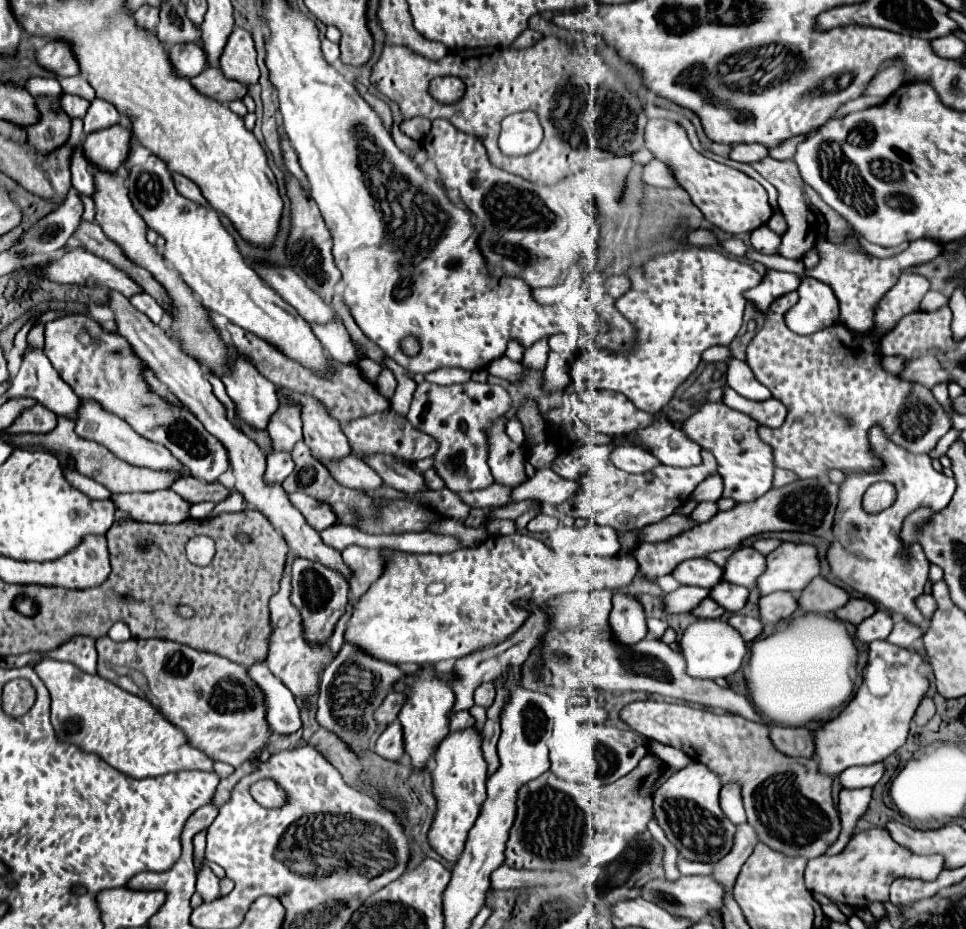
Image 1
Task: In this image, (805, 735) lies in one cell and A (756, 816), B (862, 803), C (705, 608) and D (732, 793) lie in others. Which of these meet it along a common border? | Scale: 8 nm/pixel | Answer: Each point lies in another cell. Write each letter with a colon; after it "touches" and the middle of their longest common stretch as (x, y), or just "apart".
A: touches (782, 751)
B: apart
C: apart
D: apart

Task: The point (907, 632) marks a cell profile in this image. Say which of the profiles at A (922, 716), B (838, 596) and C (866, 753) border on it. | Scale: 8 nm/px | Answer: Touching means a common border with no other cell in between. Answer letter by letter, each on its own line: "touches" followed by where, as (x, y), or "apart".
A: apart
B: apart
C: touches (898, 645)

